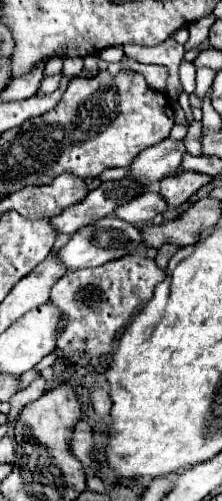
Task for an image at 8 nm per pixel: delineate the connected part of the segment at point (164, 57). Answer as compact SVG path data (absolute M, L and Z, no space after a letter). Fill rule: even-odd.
M168 38L152 48L128 44L128 48L124 48L124 54L140 64L164 64L170 70L170 78L178 78L178 66L184 56L184 46L178 44L174 38Z

